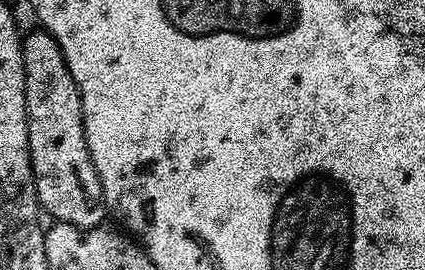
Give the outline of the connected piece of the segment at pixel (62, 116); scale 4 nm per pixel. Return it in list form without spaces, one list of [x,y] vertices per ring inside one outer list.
[[[34,28],[34,33],[25,33],[21,42],[23,71],[25,72],[25,106],[29,120],[29,154],[33,178],[37,188],[37,204],[46,214],[53,216],[54,222],[71,223],[80,229],[95,229],[107,217],[105,192],[101,189],[99,175],[93,166],[93,160],[85,138],[85,124],[81,114],[81,92],[71,79],[71,71],[63,59],[59,43],[44,29]]]

